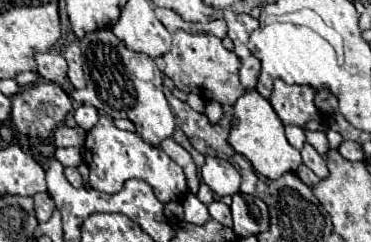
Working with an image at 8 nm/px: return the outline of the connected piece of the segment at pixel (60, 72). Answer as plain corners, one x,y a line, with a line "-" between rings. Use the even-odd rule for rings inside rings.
38,53
36,55
38,63
38,75
46,81
52,81
56,85
62,85
66,79
66,59
60,53

